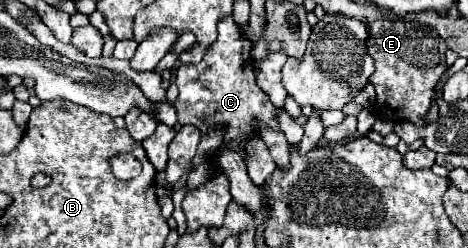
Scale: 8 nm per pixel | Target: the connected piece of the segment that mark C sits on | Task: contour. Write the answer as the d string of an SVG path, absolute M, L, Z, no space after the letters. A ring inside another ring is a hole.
M231 16L223 18L219 24L219 38L217 42L211 44L207 54L199 64L191 66L181 66L177 70L177 88L179 96L175 102L175 110L179 116L179 124L193 124L201 132L207 132L215 124L225 124L225 140L221 146L237 150L243 154L243 146L249 138L255 136L253 122L265 122L271 128L277 130L277 120L275 108L267 94L259 90L255 82L255 70L253 70L253 60L251 60L251 42L245 38L243 30L233 22Z

